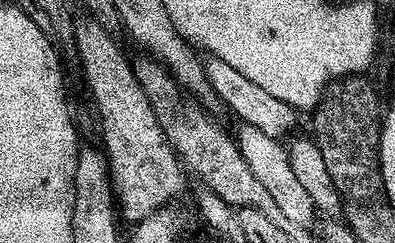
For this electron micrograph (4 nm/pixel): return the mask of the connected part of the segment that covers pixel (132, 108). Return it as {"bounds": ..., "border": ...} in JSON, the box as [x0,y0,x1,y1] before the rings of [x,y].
{"bounds":[73,16,184,224],"border":[[[90,16],[76,17],[73,29],[74,53],[79,54],[87,90],[99,113],[99,126],[103,129],[101,146],[107,155],[118,209],[131,224],[150,219],[163,206],[162,202],[182,192],[184,167],[167,142],[149,104],[149,96],[145,96],[137,76],[131,71],[131,62],[123,55],[119,42]]]}

